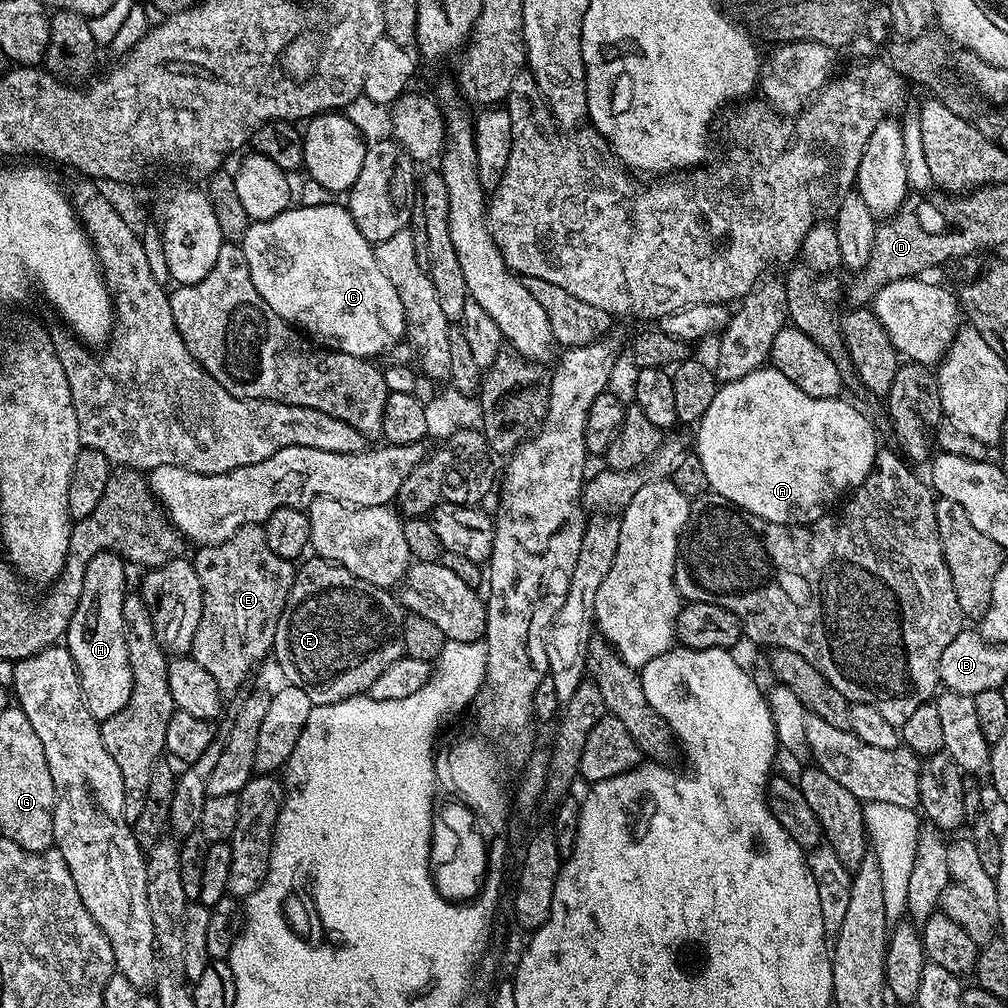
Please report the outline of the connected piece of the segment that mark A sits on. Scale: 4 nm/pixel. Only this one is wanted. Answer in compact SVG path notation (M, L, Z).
M761 366L755 372L746 374L745 377L731 381L729 384L721 383L714 394L714 402L710 402L710 407L706 409L704 417L699 420L696 430L694 454L706 470L706 482L709 489L717 492L722 498L726 498L734 507L775 524L811 525L825 515L824 507L827 504L834 503L847 488L856 488L864 479L867 481L874 472L872 463L876 460L876 432L872 429L871 422L854 405L847 404L844 398L835 396L816 398L806 394L806 390L798 390L798 386L794 386L794 382L790 382L790 378L786 378L786 374L782 374L771 366Z

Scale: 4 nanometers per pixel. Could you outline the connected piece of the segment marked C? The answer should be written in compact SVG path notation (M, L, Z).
M343 203L290 206L274 218L249 223L242 237L242 247L260 291L278 312L299 320L301 333L334 346L338 352L363 358L377 358L400 339L405 339L402 298L398 298L398 290L376 261L373 245L362 236Z

